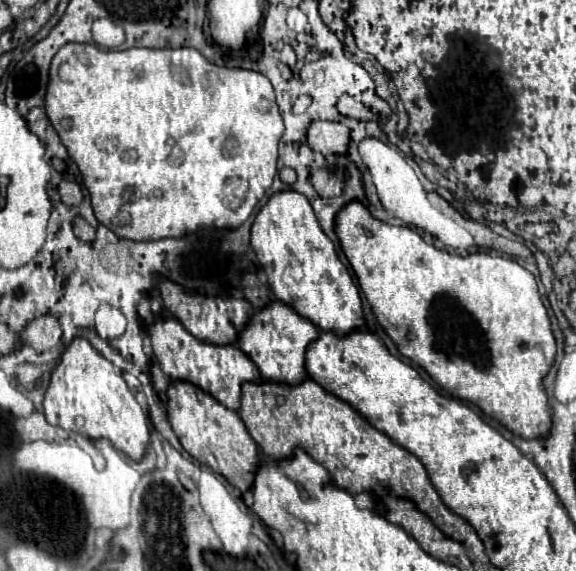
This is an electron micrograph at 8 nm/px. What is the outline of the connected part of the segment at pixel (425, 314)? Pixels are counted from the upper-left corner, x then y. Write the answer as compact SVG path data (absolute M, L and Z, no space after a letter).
M350 201L350 203L346 203L340 209L340 213L336 215L336 235L338 235L340 243L342 243L342 249L344 249L346 257L348 257L348 261L350 261L356 277L358 277L360 289L364 291L366 301L370 303L376 319L380 321L384 331L392 337L392 341L396 343L398 351L404 357L408 357L418 367L426 369L426 373L442 389L446 389L452 397L476 405L484 415L496 419L506 429L510 429L514 435L518 435L522 439L546 439L550 435L550 429L552 429L552 407L548 403L548 393L544 389L544 377L550 373L550 369L552 369L552 365L556 361L556 339L554 339L554 333L552 333L552 327L550 327L548 311L546 311L546 307L544 307L544 303L540 299L536 279L534 279L534 275L528 269L518 265L514 259L504 259L500 255L472 253L472 255L466 255L466 257L458 257L458 255L452 255L448 251L436 249L434 245L426 243L420 237L420 233L416 229L412 229L412 227L406 227L406 225L404 227L394 227L394 225L388 225L384 221L374 219L370 215L370 211L360 201Z

